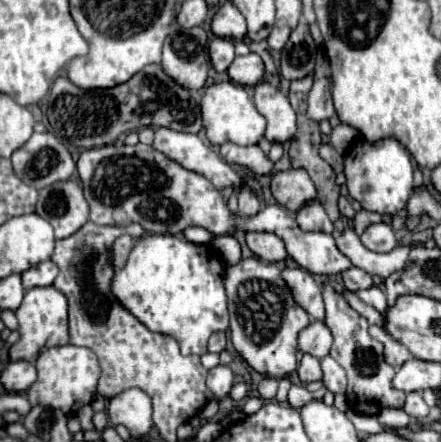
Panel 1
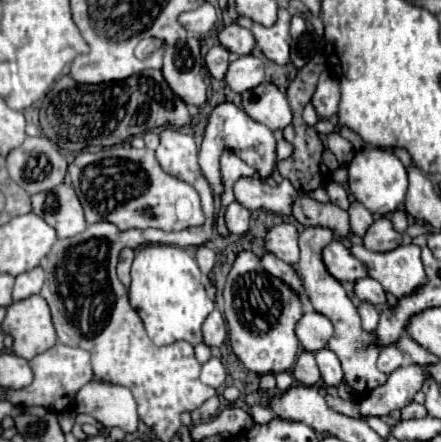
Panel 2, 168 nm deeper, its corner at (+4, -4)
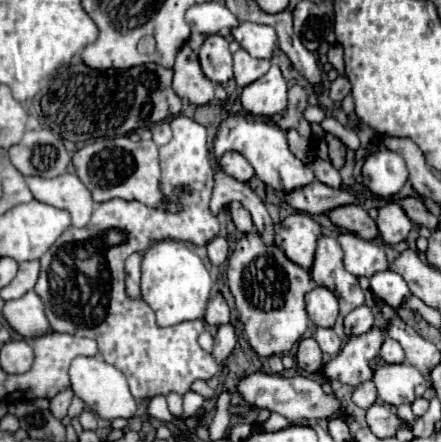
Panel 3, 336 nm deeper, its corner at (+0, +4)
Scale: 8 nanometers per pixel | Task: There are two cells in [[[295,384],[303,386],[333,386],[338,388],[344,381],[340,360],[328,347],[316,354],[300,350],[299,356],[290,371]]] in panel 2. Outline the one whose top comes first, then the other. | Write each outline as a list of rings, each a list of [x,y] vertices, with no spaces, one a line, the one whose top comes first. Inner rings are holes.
[[[325,347],[316,352],[315,360],[316,364],[318,364],[318,369],[320,369],[321,384],[325,387],[333,386],[338,388],[344,381],[344,376],[340,360],[338,360],[336,354],[329,350],[328,347]]]
[[[300,350],[299,356],[290,371],[295,384],[303,386],[319,386],[321,384],[320,369],[316,364],[315,355]]]

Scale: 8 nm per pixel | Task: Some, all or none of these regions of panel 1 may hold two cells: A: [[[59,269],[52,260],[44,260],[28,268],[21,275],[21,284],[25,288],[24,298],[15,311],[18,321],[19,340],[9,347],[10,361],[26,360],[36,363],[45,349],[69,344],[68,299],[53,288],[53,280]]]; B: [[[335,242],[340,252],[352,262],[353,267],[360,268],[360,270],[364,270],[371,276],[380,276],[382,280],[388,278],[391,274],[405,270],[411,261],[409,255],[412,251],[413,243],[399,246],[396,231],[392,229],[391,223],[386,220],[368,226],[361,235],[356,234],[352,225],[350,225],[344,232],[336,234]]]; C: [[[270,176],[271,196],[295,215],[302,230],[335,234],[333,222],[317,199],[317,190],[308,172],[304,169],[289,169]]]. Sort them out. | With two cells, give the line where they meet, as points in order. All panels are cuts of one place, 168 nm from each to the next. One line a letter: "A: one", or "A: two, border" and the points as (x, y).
A: two, border (52, 286), (34, 286), (25, 290)
B: two, border (360, 235), (360, 240), (373, 251), (390, 251), (398, 245)
C: two, border (317, 199), (307, 202), (294, 214)

